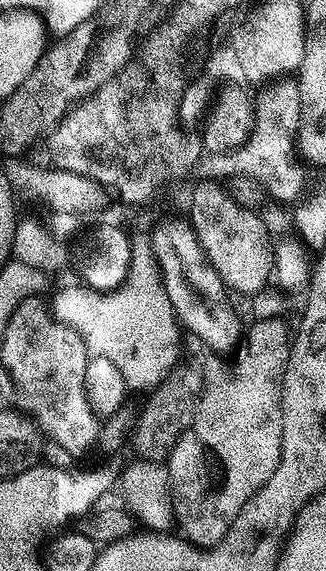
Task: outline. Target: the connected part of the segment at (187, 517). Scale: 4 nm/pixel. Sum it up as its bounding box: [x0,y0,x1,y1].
[166,430,229,548]

